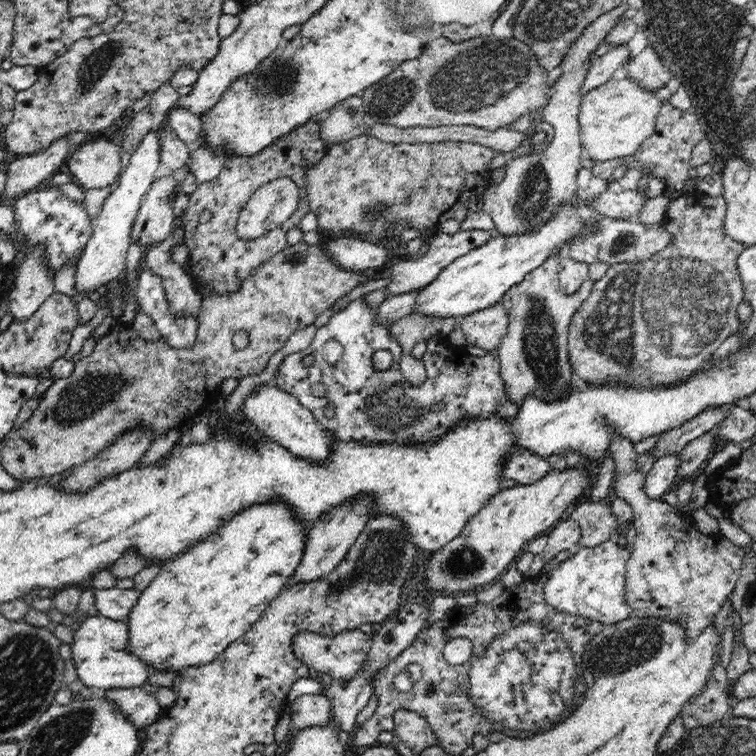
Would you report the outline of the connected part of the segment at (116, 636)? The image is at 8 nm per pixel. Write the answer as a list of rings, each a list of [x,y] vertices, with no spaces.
[[[94,615],[81,622],[73,636],[71,660],[84,687],[105,692],[115,688],[145,687],[148,684],[151,668],[127,652],[128,633],[127,621]]]

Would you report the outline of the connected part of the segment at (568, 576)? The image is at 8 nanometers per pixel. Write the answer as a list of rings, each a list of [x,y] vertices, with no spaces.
[[[611,540],[595,548],[582,547],[573,553],[549,574],[543,588],[545,601],[552,607],[588,618],[589,622],[616,624],[632,616],[631,606],[626,604],[625,572],[631,555],[630,545],[621,547]]]

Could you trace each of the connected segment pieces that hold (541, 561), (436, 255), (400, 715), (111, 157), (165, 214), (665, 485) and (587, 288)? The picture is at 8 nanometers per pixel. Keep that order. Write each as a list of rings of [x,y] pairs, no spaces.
[[[572,519],[560,520],[548,536],[548,544],[544,551],[534,555],[528,572],[525,572],[526,579],[537,577],[544,568],[544,564],[552,560],[558,553],[566,550],[574,550],[574,547],[580,542],[582,532],[580,527]]]
[[[474,229],[467,231],[458,231],[454,234],[447,234],[438,230],[433,234],[432,238],[428,240],[428,250],[421,258],[416,260],[408,257],[399,257],[392,262],[391,268],[384,270],[383,277],[390,278],[388,286],[385,287],[387,296],[396,296],[414,290],[421,289],[424,285],[428,284],[432,279],[435,279],[439,272],[454,259],[466,254],[469,250],[482,246],[487,240],[490,240],[490,230]]]
[[[398,709],[393,719],[395,724],[393,734],[401,738],[399,741],[410,747],[415,755],[420,754],[429,746],[438,745],[438,740],[429,722],[417,712]]]
[[[104,134],[81,143],[66,160],[63,169],[84,191],[116,184],[122,172],[121,146]]]
[[[168,174],[155,180],[146,192],[131,228],[131,242],[140,244],[142,252],[160,240],[164,242],[172,232],[175,217],[172,209],[179,192],[178,184],[176,175]]]
[[[681,453],[666,454],[662,458],[656,459],[652,470],[646,473],[646,482],[642,491],[646,496],[654,499],[661,499],[664,494],[674,489],[676,484],[678,468],[680,468]]]
[[[560,252],[552,253],[538,268],[524,276],[518,284],[509,288],[500,300],[508,311],[509,316],[507,333],[504,335],[498,348],[500,374],[502,380],[505,380],[504,391],[506,391],[506,395],[510,397],[511,402],[518,404],[518,406],[522,404],[524,396],[530,394],[540,396],[542,400],[560,400],[562,396],[566,396],[571,384],[570,376],[573,373],[573,368],[571,367],[567,351],[569,326],[574,311],[591,293],[595,282],[590,277],[587,277],[574,294],[564,294],[559,289],[558,280],[558,268],[561,257],[562,254]]]

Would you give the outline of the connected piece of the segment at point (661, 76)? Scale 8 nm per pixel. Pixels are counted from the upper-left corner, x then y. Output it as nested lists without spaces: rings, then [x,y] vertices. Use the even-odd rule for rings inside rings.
[[[646,46],[640,54],[633,57],[626,65],[628,78],[633,78],[641,88],[652,91],[664,91],[670,71],[666,71],[660,57],[651,46]]]

